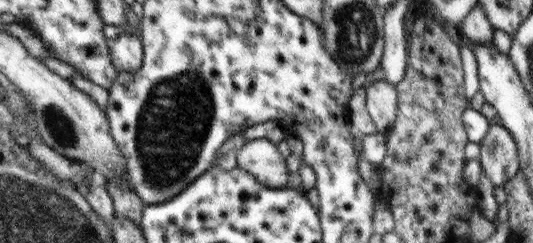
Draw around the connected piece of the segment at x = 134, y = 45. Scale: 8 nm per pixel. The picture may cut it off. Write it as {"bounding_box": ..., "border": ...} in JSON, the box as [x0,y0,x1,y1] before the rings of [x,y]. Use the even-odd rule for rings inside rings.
{"bounding_box":[108,34,144,72],"border":[[[120,34],[108,39],[112,63],[118,72],[138,71],[141,68],[144,50],[141,39],[135,34]]]}

